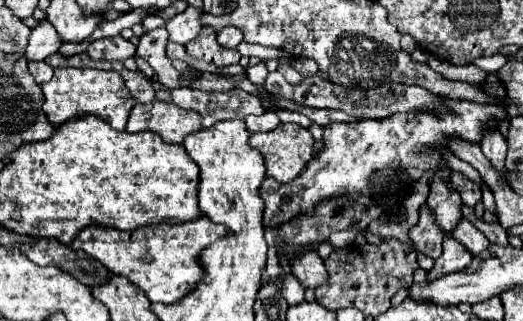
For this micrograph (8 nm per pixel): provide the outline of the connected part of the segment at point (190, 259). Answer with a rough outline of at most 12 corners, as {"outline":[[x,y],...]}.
{"outline":[[205,216],[121,232],[87,226],[71,248],[175,304],[225,226]]}

